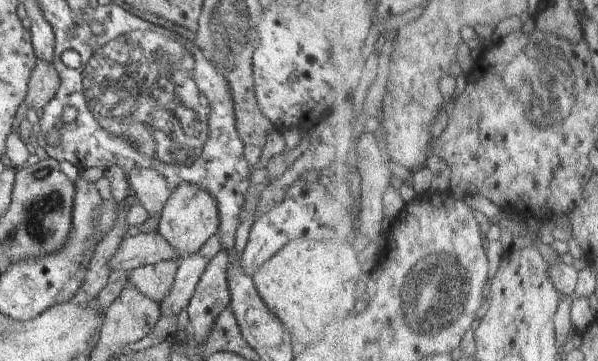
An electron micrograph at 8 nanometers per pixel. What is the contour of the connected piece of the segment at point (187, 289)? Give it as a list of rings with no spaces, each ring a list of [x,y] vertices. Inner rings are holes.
[[[190,254],[179,262],[172,288],[160,302],[162,316],[177,315],[187,310],[196,285],[209,263],[208,259],[197,254]]]

